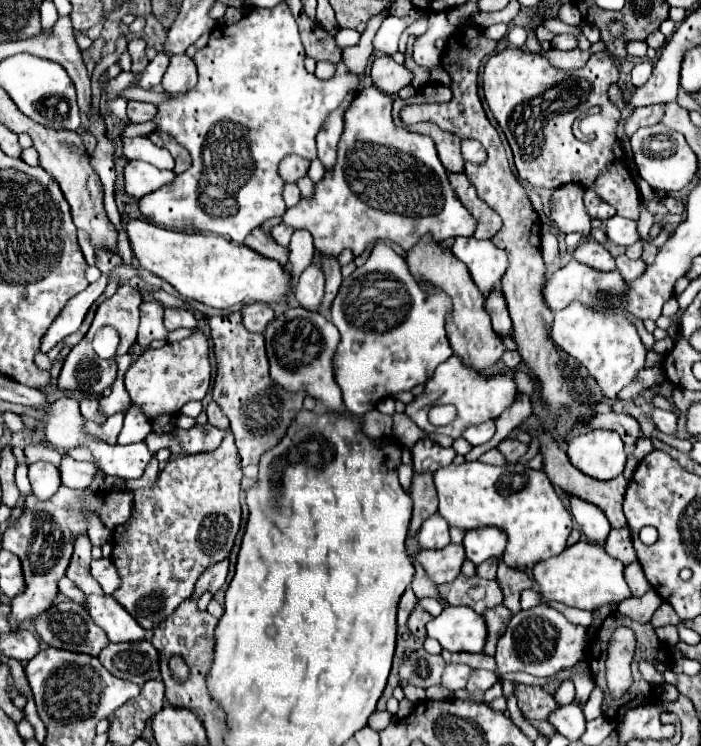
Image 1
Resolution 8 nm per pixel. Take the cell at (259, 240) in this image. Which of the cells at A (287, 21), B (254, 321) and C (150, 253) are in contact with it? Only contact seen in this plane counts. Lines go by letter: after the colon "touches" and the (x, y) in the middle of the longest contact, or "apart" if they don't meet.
A: touches (253, 230)
B: apart
C: touches (264, 255)

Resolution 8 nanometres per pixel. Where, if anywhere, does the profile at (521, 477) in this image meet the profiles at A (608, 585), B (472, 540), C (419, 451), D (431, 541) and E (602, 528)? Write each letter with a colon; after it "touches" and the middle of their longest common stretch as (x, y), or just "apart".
A: touches (547, 557)
B: touches (495, 527)
C: touches (442, 467)
D: touches (442, 518)
E: touches (570, 513)

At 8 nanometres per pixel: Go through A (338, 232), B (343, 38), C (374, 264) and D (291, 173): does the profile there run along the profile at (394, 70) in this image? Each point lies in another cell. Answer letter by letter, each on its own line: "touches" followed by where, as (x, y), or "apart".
A: touches (383, 91)
B: apart
C: apart
D: apart

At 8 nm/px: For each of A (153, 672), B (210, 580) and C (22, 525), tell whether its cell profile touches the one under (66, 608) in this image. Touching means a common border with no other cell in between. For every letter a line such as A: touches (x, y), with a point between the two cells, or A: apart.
A: touches (103, 648)
B: apart
C: touches (44, 611)

